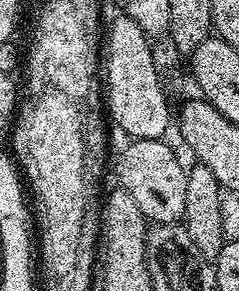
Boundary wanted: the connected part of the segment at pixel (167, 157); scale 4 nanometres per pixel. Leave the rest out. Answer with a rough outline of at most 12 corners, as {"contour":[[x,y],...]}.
{"contour":[[163,139],[130,140],[118,186],[147,220],[184,218],[187,169]]}

